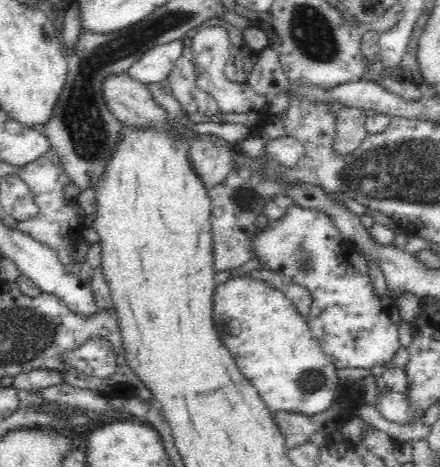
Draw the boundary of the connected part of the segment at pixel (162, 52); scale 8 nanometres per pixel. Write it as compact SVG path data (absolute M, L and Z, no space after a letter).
M182 39L150 48L130 68L127 68L126 73L146 85L150 82L162 82L174 68L183 48Z

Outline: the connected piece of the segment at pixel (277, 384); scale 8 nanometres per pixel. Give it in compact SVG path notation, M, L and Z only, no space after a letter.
M250 274L230 277L217 285L214 292L214 329L220 341L228 348L237 368L258 391L268 410L274 412L299 412L312 416L325 411L338 396L336 368L330 358L322 351L316 338L311 337L307 318L302 316L296 306L285 294L273 288L262 279L254 279Z

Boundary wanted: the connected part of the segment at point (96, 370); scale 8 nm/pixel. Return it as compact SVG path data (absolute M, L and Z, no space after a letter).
M94 336L77 350L60 354L65 366L93 377L107 377L117 370L117 355L110 341Z

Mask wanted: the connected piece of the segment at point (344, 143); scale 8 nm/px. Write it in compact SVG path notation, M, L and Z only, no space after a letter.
M343 106L336 113L336 134L334 134L334 144L332 144L336 155L352 154L366 138L364 120L367 117L364 111L358 107Z

